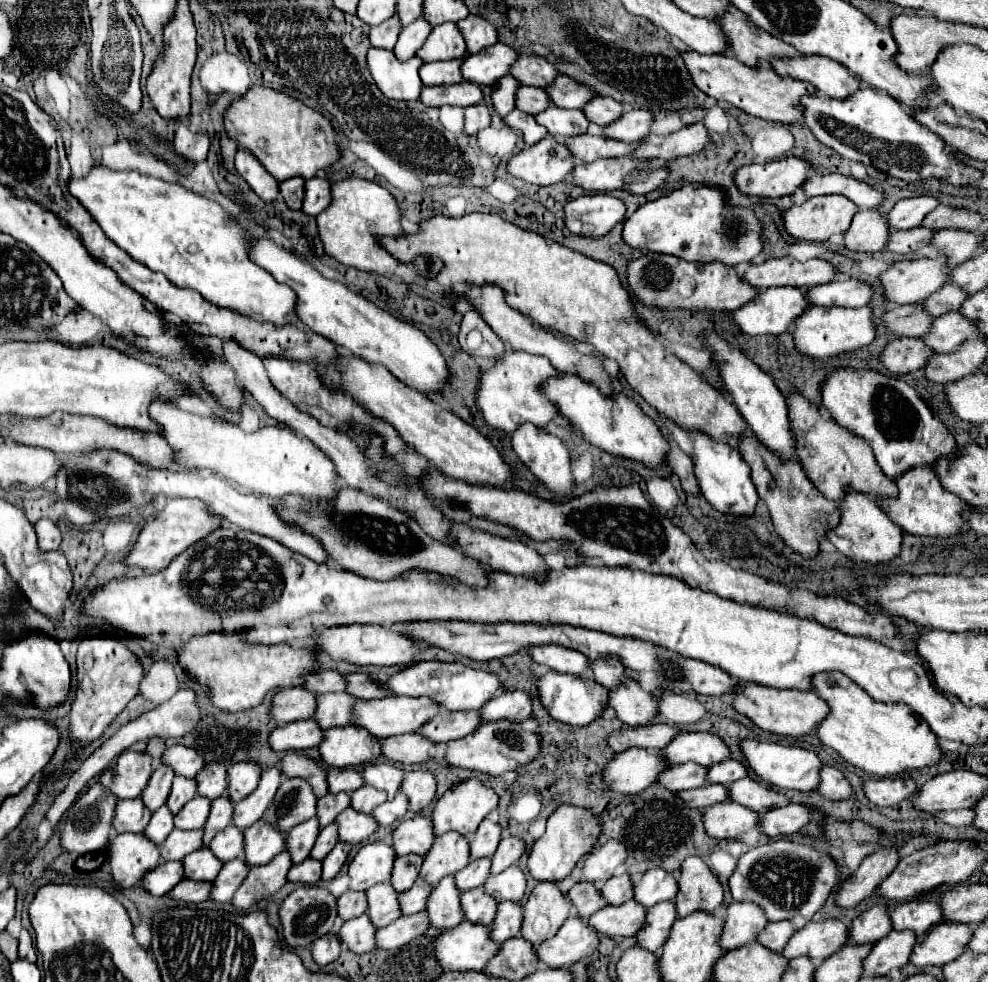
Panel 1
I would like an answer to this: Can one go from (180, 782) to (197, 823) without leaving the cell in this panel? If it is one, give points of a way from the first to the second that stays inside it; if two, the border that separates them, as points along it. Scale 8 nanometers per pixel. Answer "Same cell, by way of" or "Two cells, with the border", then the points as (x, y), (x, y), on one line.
Two cells, with the border (174, 814), (177, 814), (191, 799), (194, 799), (198, 794)

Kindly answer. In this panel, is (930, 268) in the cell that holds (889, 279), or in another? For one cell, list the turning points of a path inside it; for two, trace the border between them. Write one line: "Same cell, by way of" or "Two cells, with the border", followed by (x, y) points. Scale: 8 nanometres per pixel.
Same cell, by way of (904, 288)

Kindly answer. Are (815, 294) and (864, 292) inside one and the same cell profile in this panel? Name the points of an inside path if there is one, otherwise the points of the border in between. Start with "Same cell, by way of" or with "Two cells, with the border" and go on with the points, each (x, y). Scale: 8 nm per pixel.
Same cell, by way of (840, 293)

